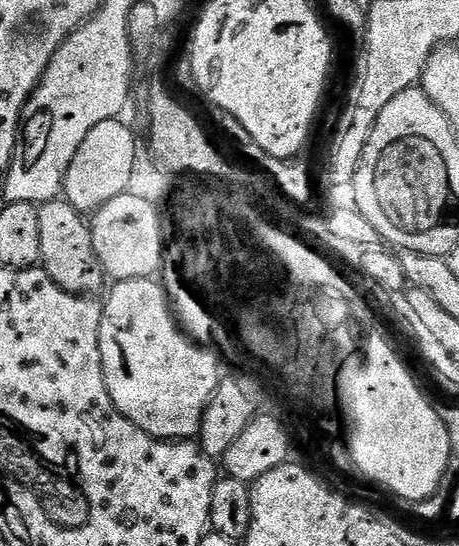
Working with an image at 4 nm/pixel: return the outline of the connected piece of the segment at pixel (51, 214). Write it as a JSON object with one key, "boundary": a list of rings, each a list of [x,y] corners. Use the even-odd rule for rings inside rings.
{"boundary":[[[64,198],[48,200],[37,210],[39,220],[40,267],[63,290],[78,294],[97,294],[107,284],[107,276],[99,267],[99,255],[95,243],[95,232],[86,217],[75,210]],[[85,220],[86,224],[85,225]],[[106,282],[106,284],[105,284]]]}

